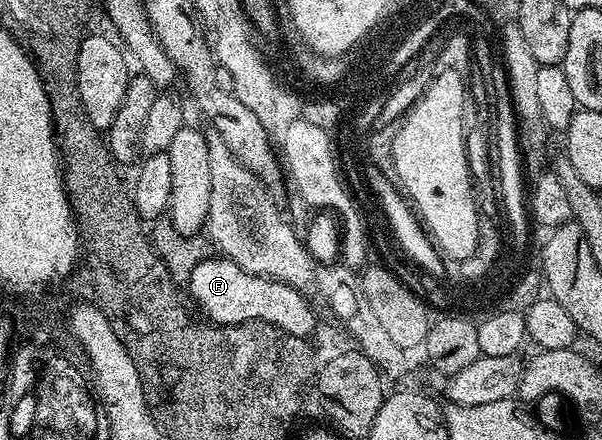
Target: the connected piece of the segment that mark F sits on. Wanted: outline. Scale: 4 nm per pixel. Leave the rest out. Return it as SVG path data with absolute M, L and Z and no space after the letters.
M224 257L204 260L196 265L189 275L188 294L206 311L208 322L224 325L243 321L267 321L275 323L279 329L300 336L312 336L317 315L313 307L304 299L300 290L289 287L279 280L252 275L239 265Z

